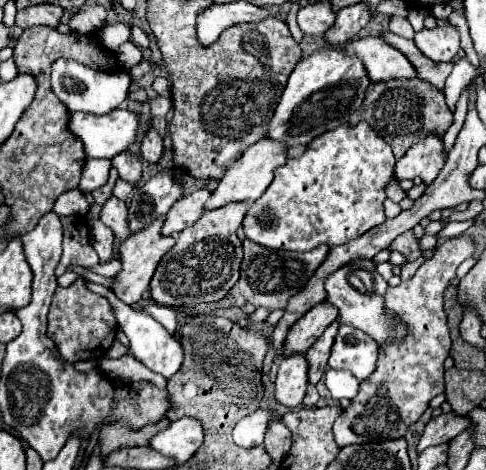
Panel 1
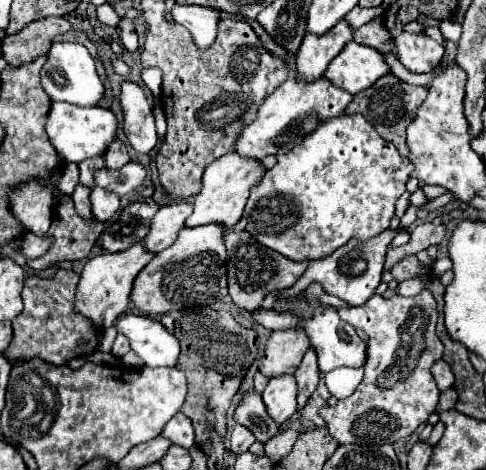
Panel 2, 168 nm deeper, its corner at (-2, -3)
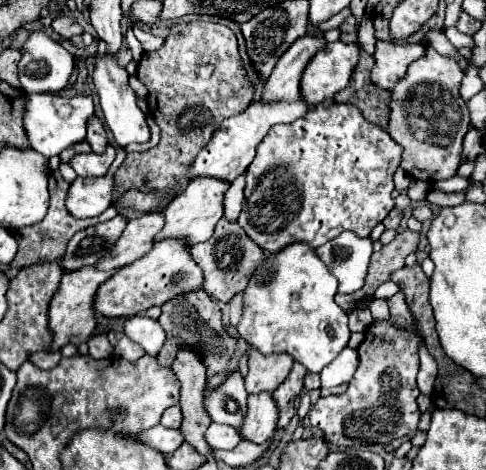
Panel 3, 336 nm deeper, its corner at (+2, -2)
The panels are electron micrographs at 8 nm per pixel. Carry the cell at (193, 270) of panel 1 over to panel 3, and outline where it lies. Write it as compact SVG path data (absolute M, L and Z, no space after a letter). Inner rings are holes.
M160 240L154 248L142 256L138 262L120 268L108 282L104 282L98 290L96 310L104 316L136 316L152 306L164 306L176 296L202 290L204 288L204 272L192 258L192 246L186 240Z

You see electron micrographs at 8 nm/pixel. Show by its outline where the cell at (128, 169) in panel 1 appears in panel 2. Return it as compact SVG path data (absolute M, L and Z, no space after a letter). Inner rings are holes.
M114 139L104 153L104 161L106 161L108 169L120 169L122 165L126 165L130 161L126 145L120 139Z

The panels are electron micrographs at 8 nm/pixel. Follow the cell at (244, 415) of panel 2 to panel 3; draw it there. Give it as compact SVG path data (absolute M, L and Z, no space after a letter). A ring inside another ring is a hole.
M234 372L220 388L216 390L208 390L206 388L206 410L210 410L210 418L212 422L218 424L228 424L234 428L242 428L244 418L246 418L246 410L248 410L248 392L244 386L244 378L240 376L240 372Z

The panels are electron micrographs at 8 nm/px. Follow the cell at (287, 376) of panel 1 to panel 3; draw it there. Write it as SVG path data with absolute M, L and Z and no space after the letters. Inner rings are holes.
M258 392L248 398L248 414L246 422L240 428L240 434L244 434L244 440L250 440L254 444L264 444L270 436L276 432L278 424L278 404L272 396L272 392Z

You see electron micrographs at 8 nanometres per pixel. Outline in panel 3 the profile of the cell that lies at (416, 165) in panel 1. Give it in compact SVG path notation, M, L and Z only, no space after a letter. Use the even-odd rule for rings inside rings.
M428 46L426 56L412 62L406 78L392 88L390 136L404 150L400 166L410 178L438 182L452 178L458 172L462 164L464 134L470 130L468 106L458 92L462 76L464 72L454 58L442 56Z

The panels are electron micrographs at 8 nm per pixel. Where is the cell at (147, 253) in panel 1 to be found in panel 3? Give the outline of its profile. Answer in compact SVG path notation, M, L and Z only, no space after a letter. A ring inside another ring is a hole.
M82 266L80 270L66 272L62 276L58 294L54 294L54 302L50 302L50 328L54 330L54 346L50 346L50 352L60 350L64 344L82 344L88 342L88 338L96 330L96 310L94 300L100 284L104 284L110 274L116 270L98 270L96 266Z

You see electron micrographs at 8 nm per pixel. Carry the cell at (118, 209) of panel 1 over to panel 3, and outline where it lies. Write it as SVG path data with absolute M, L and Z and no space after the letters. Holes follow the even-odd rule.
M124 148L116 150L116 158L108 174L100 178L76 178L68 190L66 208L76 218L100 216L114 202L114 172L126 158Z

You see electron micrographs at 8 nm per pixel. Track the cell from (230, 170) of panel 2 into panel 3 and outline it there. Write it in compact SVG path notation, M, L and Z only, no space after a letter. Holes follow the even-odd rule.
M210 176L192 178L188 188L166 206L164 210L166 224L158 232L156 240L182 238L182 240L188 240L188 244L198 244L208 240L214 234L218 220L224 216L224 194L228 188L230 188L230 182L224 182L220 178L210 178Z

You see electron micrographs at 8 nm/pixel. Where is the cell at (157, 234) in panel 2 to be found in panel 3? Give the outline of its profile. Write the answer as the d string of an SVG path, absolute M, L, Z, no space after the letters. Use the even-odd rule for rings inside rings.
M148 212L140 218L134 218L128 222L122 238L118 240L118 246L106 258L98 260L96 266L100 270L112 270L112 268L122 268L132 264L134 260L142 258L152 250L154 246L154 236L162 230L164 226L164 214L162 212Z

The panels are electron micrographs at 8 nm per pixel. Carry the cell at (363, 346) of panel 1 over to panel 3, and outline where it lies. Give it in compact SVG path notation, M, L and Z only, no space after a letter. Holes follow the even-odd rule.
M304 242L288 246L286 250L282 250L282 254L270 254L268 262L258 266L254 278L250 278L250 284L244 290L244 316L238 324L238 334L262 354L288 352L294 356L296 362L302 362L308 368L308 372L320 372L348 346L350 340L348 314L340 310L340 306L334 302L336 288L336 278L314 254L314 250Z

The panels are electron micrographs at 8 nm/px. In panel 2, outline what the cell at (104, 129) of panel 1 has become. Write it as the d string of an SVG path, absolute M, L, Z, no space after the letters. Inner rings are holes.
M58 103L50 105L50 117L46 119L46 135L62 161L80 163L84 159L104 155L110 141L116 137L116 117L110 109L104 107L78 107L72 103Z

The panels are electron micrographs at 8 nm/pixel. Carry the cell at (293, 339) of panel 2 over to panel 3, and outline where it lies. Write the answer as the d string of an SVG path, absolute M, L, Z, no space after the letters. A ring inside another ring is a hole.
M252 348L248 352L248 366L250 366L250 372L246 376L248 394L256 394L262 390L274 392L288 376L292 364L294 358L290 358L290 354L286 352L264 356L262 352Z

